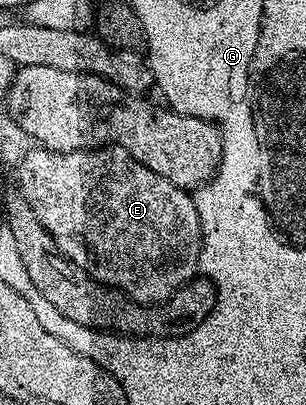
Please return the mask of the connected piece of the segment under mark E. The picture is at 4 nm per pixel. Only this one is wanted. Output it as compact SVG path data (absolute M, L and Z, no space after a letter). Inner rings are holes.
M109 144L106 148L88 148L82 152L49 152L45 148L35 146L25 154L25 158L21 159L17 173L19 173L19 185L17 185L19 195L25 198L25 202L29 202L33 214L37 214L41 226L45 226L45 230L53 238L60 252L68 256L77 267L85 270L97 282L121 290L129 298L142 304L162 304L182 284L188 284L190 280L196 279L199 272L199 251L203 245L203 235L194 199L184 189L173 186L173 182L161 178L161 174L153 174L149 166L141 166L141 162L137 162L137 158L133 158L133 154L129 154L123 148Z

